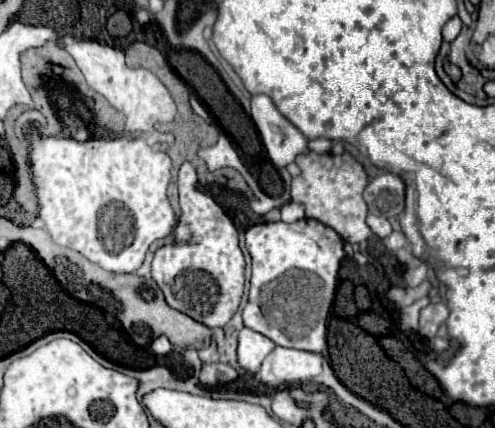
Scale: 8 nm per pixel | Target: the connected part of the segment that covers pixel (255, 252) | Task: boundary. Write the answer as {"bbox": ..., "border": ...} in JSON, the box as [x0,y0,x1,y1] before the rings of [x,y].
{"bbox":[243,218,345,354],"border":[[[303,218],[293,224],[255,224],[245,232],[253,258],[249,302],[243,310],[247,328],[271,338],[277,346],[327,354],[327,321],[335,298],[339,264],[345,258],[343,238],[329,226]]]}

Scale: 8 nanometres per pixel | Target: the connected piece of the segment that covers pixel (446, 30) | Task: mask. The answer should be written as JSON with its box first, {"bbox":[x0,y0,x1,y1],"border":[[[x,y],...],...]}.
{"bbox":[443,16,461,42],"border":[[[453,16],[453,18],[443,26],[443,40],[453,42],[459,32],[461,32],[461,20],[459,20],[459,16]]]}

